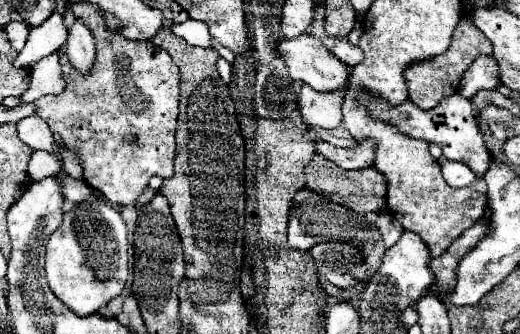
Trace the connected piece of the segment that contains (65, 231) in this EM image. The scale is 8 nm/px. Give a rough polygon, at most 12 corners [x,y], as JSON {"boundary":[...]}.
{"boundary":[[110,204],[64,214],[46,244],[50,290],[78,316],[128,276],[126,224]]}

